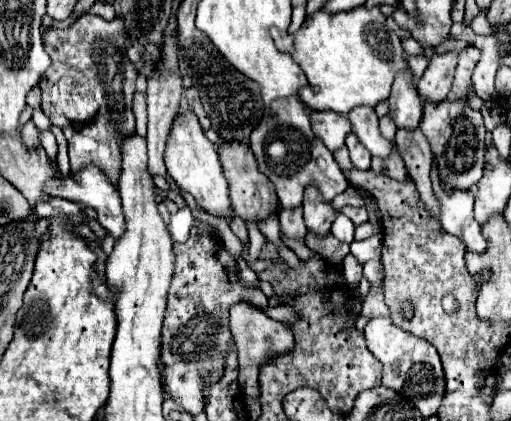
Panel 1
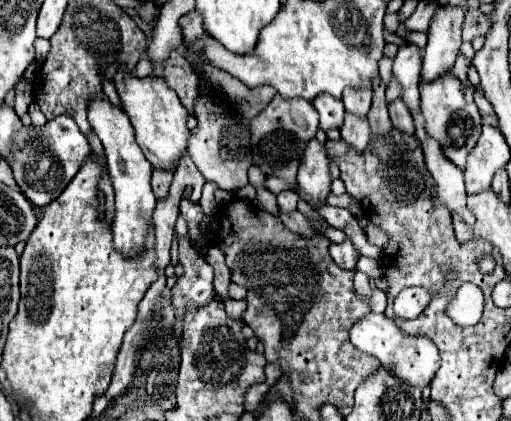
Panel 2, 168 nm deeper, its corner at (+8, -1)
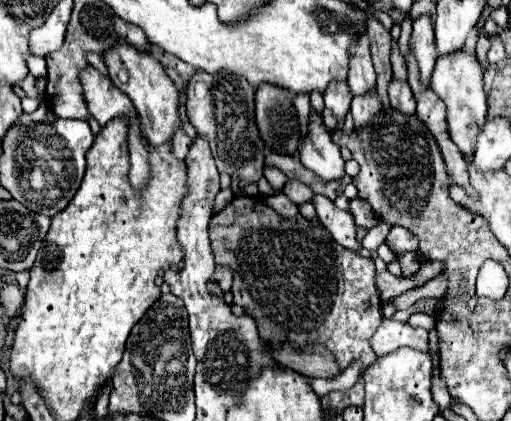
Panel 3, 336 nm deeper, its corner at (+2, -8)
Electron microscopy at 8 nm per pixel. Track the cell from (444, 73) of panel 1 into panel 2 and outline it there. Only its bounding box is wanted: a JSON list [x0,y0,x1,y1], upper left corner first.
[422,5,466,81]

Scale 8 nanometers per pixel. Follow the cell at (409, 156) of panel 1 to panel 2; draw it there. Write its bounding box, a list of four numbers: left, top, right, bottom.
[390,99,414,133]

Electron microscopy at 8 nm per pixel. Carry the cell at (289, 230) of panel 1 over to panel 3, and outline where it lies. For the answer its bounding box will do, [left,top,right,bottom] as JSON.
[282,180,314,206]

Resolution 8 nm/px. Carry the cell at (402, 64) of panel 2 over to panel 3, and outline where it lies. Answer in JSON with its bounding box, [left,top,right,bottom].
[410,14,438,86]

